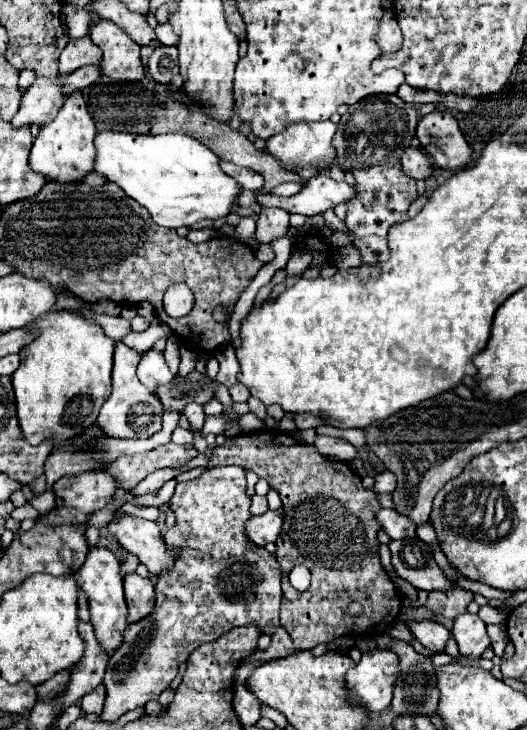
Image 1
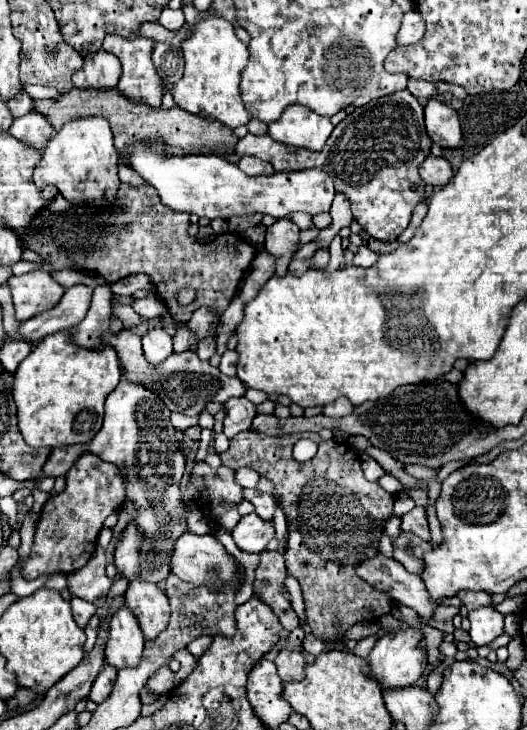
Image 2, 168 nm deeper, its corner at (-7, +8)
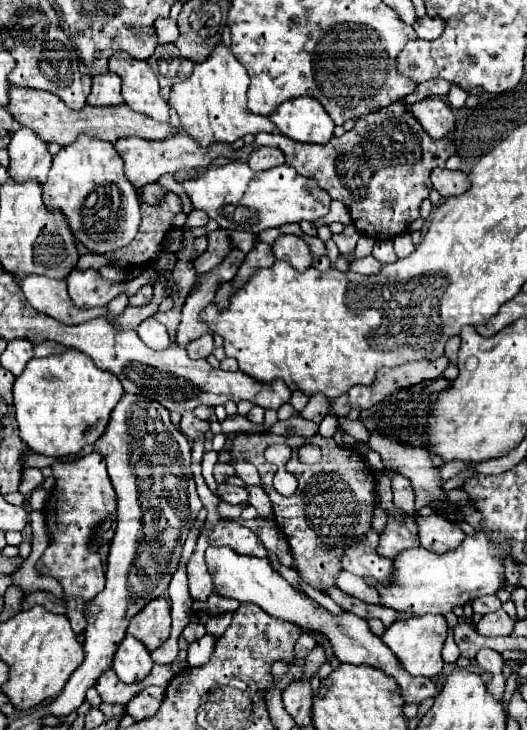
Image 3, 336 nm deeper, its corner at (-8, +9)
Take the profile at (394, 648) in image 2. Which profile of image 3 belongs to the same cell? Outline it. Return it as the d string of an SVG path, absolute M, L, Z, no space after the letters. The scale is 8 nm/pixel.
M420 615L410 617L406 621L392 623L386 633L382 635L382 641L392 649L392 653L398 657L402 667L410 675L422 675L422 677L434 677L442 671L442 647L446 641L446 619L442 615Z

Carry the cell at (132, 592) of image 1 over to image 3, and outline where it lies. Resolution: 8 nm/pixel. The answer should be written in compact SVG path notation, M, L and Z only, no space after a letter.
M158 597L146 603L146 607L132 617L126 633L140 639L148 651L160 647L170 635L170 601Z

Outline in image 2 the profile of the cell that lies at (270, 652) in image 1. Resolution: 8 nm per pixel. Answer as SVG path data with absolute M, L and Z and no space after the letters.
M299 626L297 630L291 632L289 646L283 648L275 658L275 666L283 682L301 680L301 676L305 676L305 658L303 658L303 646L301 646L303 638L305 638L305 632Z

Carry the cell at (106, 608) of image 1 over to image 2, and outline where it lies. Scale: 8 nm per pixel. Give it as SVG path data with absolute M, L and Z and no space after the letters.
M125 606L119 608L111 618L105 660L117 670L135 668L141 662L143 644L145 644L145 638L137 620Z

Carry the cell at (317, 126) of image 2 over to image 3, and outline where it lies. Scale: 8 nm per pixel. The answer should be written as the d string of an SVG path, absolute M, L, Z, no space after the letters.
M296 97L278 107L270 121L276 129L300 143L328 143L334 135L330 115L312 97Z

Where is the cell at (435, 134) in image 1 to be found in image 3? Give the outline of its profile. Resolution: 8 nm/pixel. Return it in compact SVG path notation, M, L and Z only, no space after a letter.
M428 97L416 105L410 105L410 111L432 139L442 139L456 127L452 109L438 97Z

